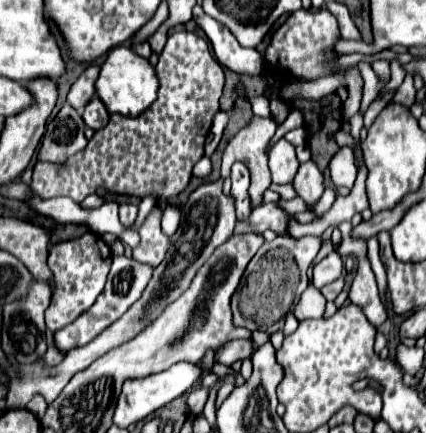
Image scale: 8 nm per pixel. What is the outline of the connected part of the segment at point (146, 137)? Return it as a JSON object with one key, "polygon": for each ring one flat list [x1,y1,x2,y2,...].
{"polygon":[[189,31,173,33,167,39,155,65,155,73,159,79,157,101,153,101,153,105,149,105,139,117,125,117,119,113,111,115,109,123,95,131,89,143,83,135,85,123,79,111,63,105,57,117,47,123,47,131,41,139,37,153,39,161,33,167,31,191,41,199,65,195,77,203,95,193,97,187,111,187,113,193,123,195,155,195,157,199,179,195,191,179,193,165,203,157,207,133,219,111,225,77,221,65,209,51,209,43]]}

